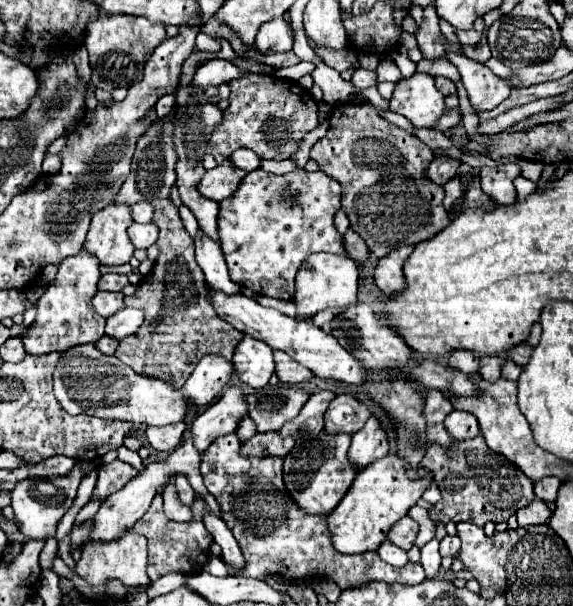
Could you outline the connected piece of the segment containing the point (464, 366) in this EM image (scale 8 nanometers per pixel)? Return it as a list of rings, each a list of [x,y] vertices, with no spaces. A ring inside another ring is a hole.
[[[452,352],[448,356],[446,366],[460,370],[464,374],[472,374],[472,372],[478,372],[478,356],[470,354],[470,352]]]

